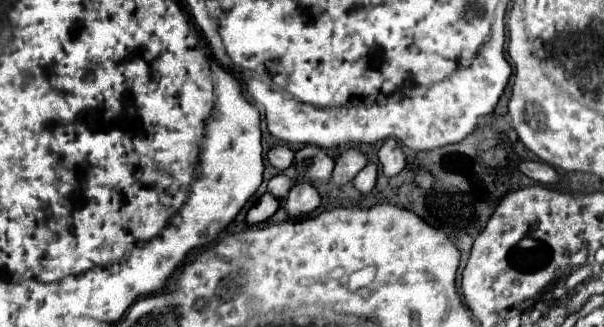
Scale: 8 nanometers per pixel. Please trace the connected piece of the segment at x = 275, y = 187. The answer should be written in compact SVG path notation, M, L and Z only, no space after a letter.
M278 174L278 176L274 176L274 178L270 180L270 184L268 184L268 192L274 194L276 198L284 198L284 196L290 192L292 184L294 184L292 178L288 178L286 174Z

